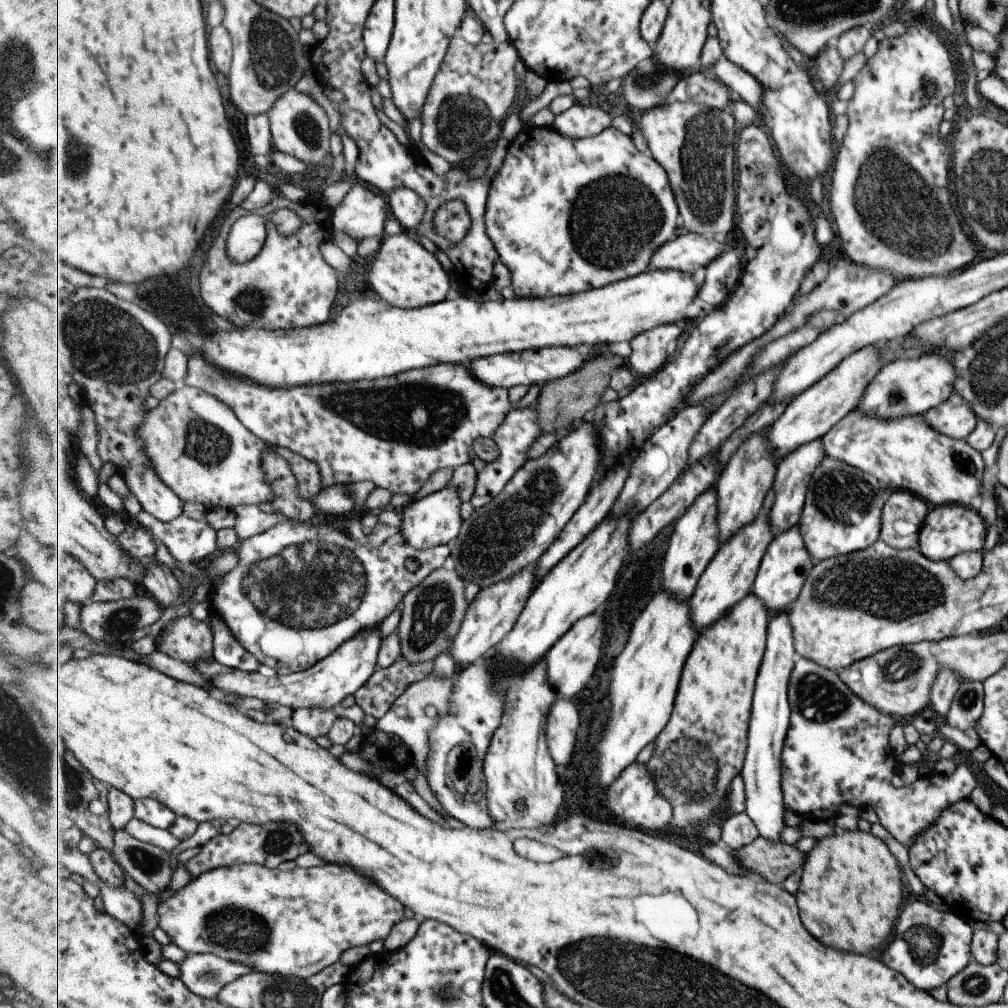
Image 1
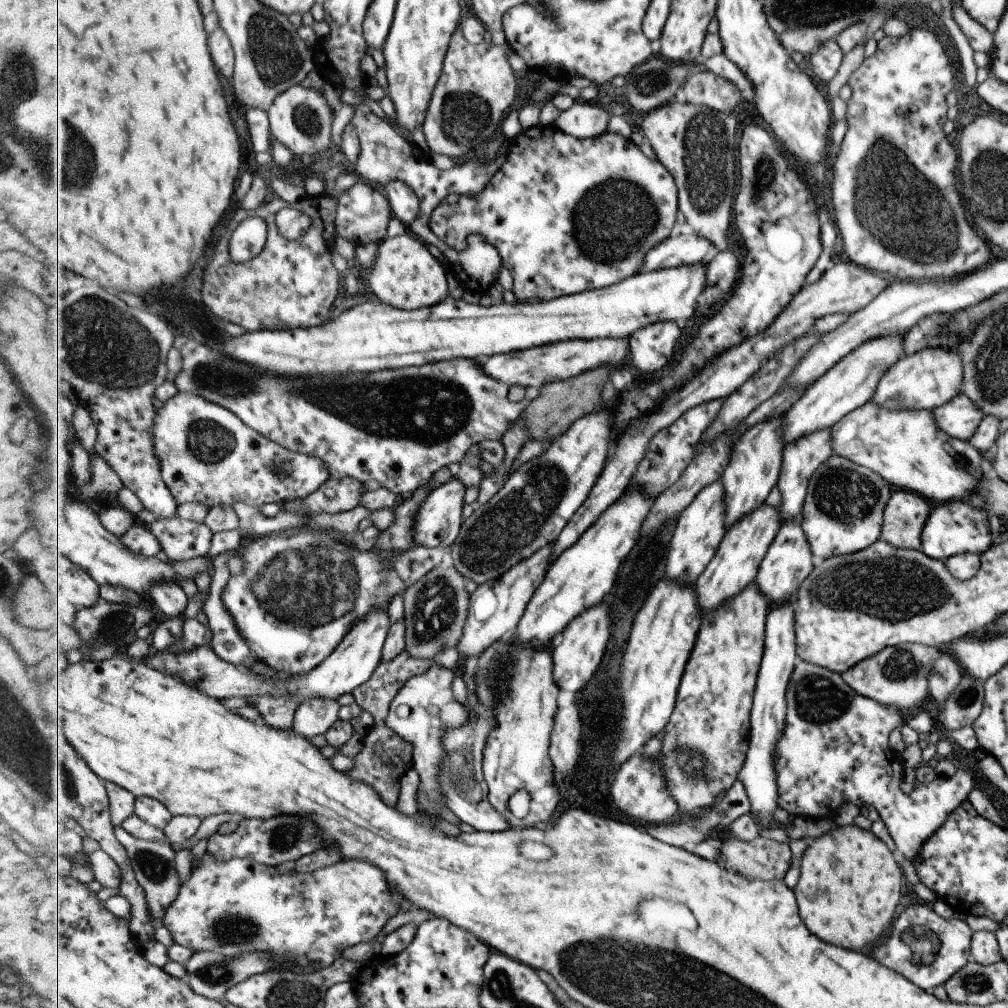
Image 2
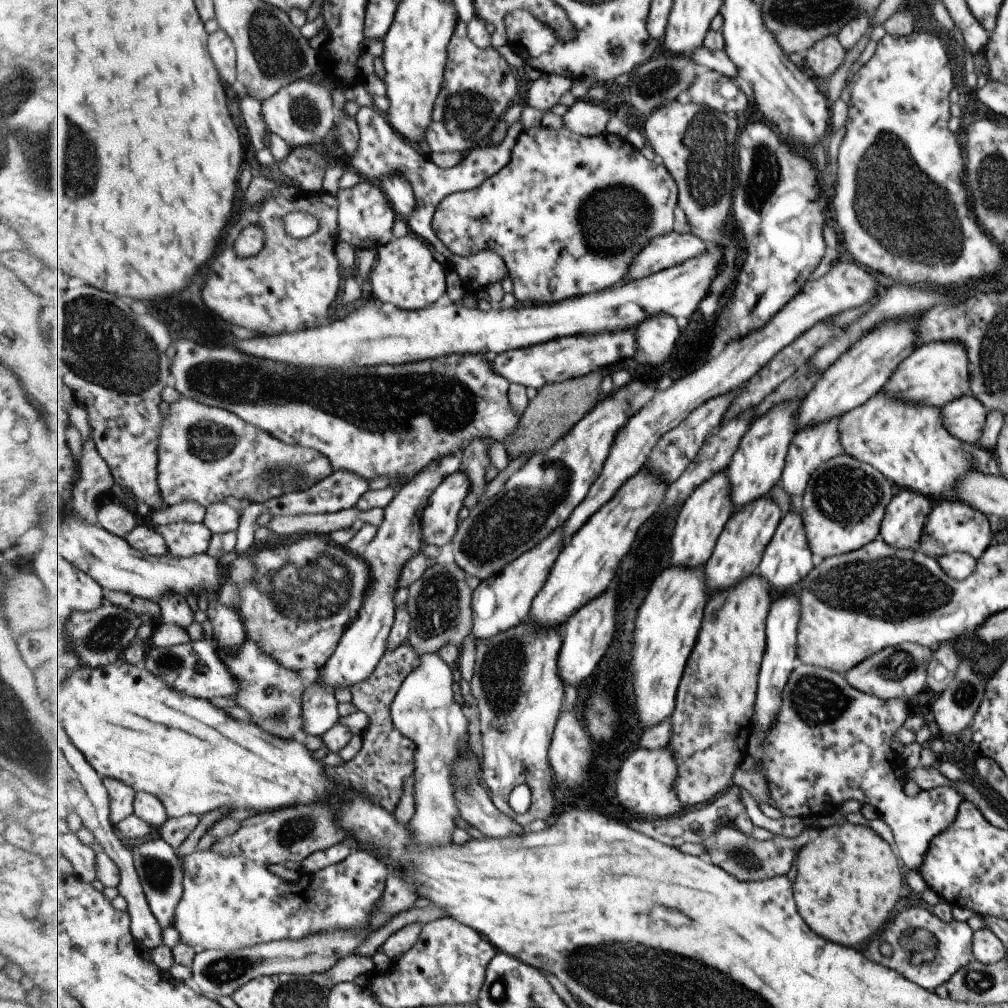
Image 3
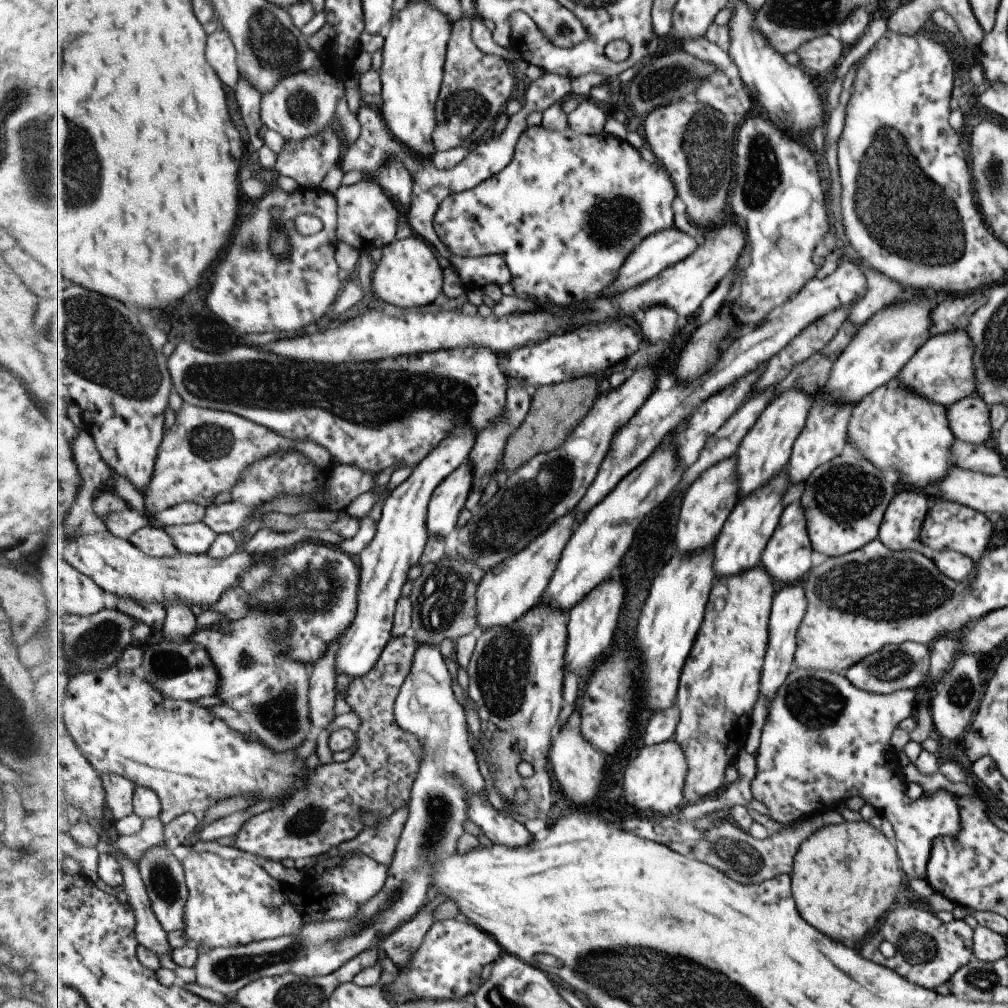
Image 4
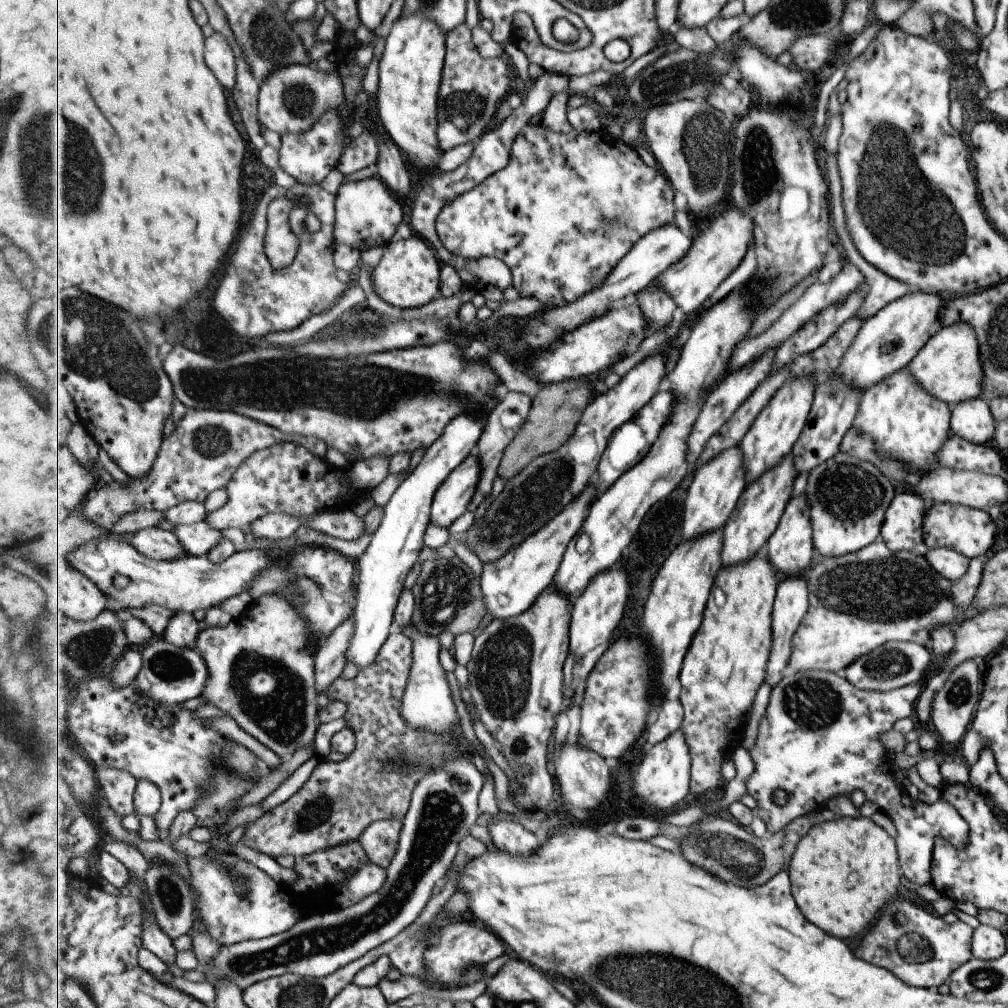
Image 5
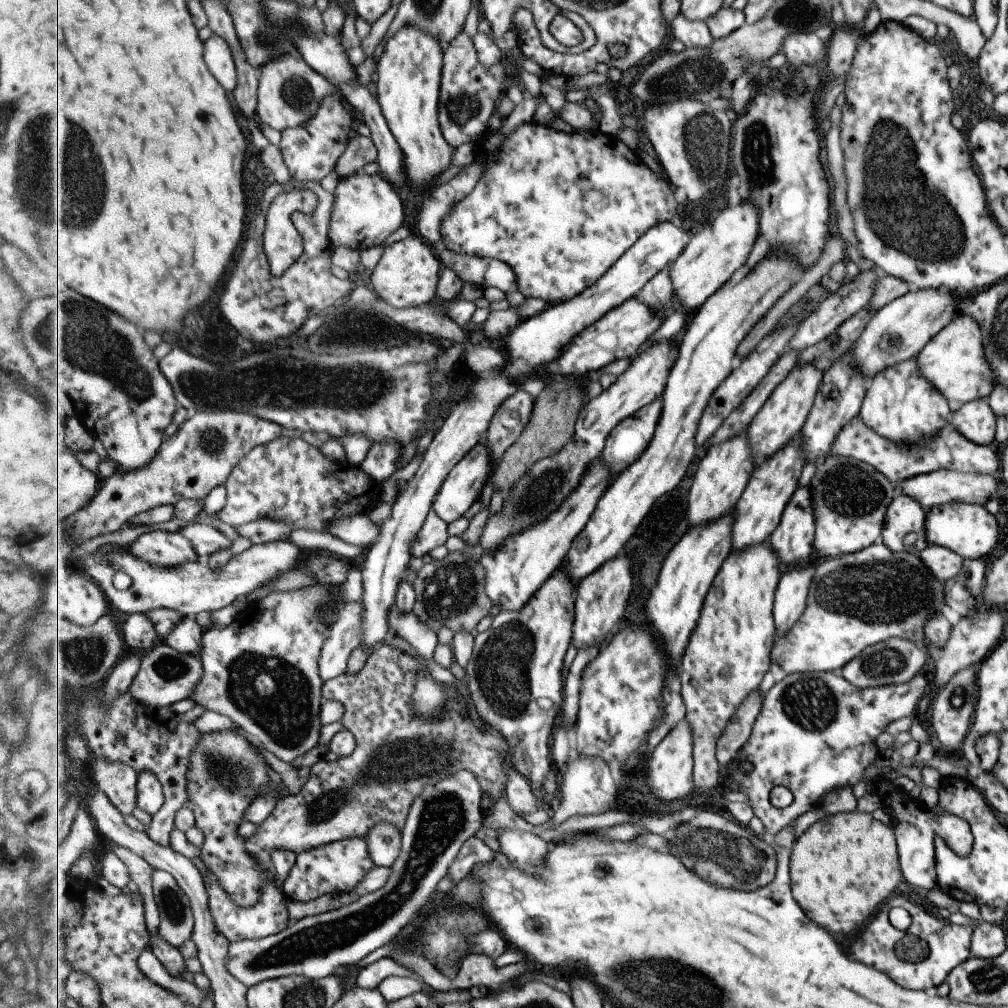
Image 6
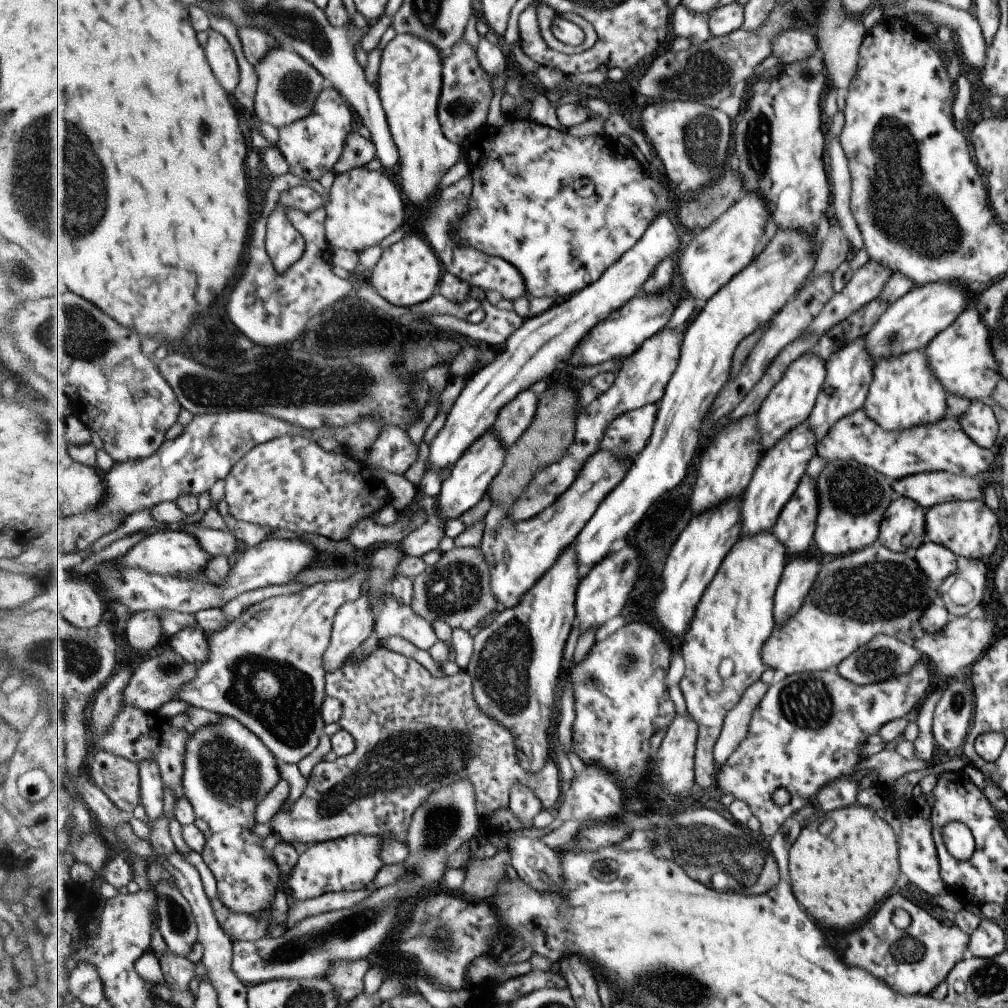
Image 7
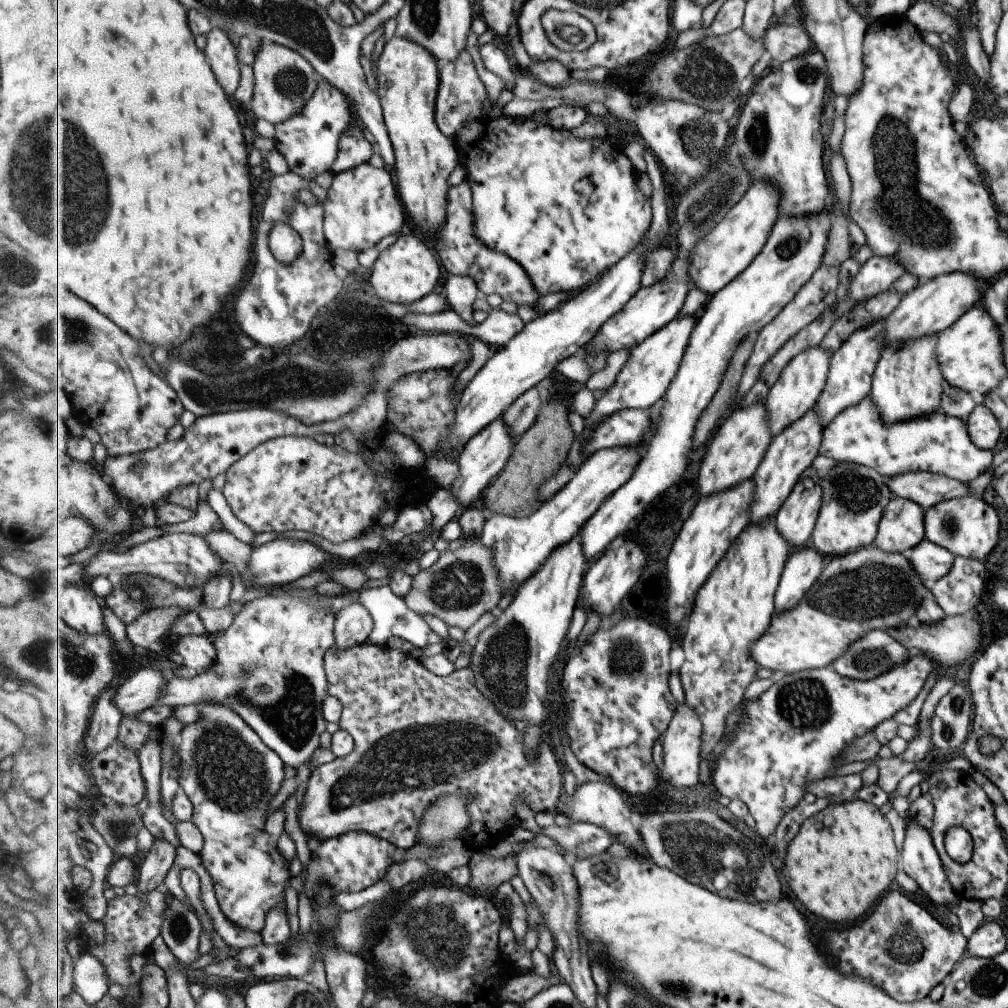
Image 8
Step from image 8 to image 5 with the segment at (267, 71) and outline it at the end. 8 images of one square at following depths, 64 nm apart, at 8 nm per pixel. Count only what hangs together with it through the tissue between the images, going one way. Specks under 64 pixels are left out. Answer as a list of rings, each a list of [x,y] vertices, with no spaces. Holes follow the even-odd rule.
[[[294,64],[279,67],[269,79],[261,82],[261,99],[258,117],[263,127],[280,135],[309,131],[327,111],[333,111],[345,100],[342,76],[324,73],[313,66]]]

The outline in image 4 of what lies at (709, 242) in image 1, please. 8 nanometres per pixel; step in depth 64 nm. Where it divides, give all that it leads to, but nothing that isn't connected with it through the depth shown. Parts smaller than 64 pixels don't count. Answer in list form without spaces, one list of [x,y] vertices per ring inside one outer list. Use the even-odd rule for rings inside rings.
[[[676,227],[649,235],[645,240],[642,240],[642,243],[635,248],[633,254],[623,263],[621,274],[614,280],[612,286],[601,293],[600,296],[603,296],[603,294],[615,294],[615,292],[622,293],[653,280],[658,274],[665,271],[666,268],[693,255],[698,250],[699,245],[695,238],[685,234],[685,232],[681,232]]]

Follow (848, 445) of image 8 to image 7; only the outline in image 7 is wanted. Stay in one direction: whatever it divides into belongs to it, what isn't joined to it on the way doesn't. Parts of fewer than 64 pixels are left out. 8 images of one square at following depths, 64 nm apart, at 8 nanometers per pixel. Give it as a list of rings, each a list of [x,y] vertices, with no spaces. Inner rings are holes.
[[[863,406],[851,411],[849,415],[839,417],[835,426],[827,432],[827,438],[821,440],[816,454],[825,461],[853,460],[857,464],[869,466],[889,480],[899,480],[917,473],[930,471],[949,472],[958,476],[973,478],[986,472],[997,458],[989,449],[974,444],[959,428],[957,419],[943,416],[935,424],[923,424],[919,428],[909,428],[903,432],[883,432],[870,417]]]

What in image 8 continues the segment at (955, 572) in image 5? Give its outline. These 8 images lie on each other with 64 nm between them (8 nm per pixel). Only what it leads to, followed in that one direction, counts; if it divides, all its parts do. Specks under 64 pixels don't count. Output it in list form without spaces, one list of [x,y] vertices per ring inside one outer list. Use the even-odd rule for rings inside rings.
[[[925,538],[906,551],[904,555],[914,568],[916,575],[928,585],[945,576],[954,561],[954,556],[948,550]]]

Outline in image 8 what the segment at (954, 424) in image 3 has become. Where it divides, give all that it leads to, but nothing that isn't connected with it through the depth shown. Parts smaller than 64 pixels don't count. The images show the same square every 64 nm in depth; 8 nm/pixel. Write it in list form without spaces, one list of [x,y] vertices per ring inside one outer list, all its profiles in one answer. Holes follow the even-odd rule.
[[[977,404],[963,420],[971,442],[980,449],[990,451],[1001,434],[1001,428],[993,413],[983,405]]]

